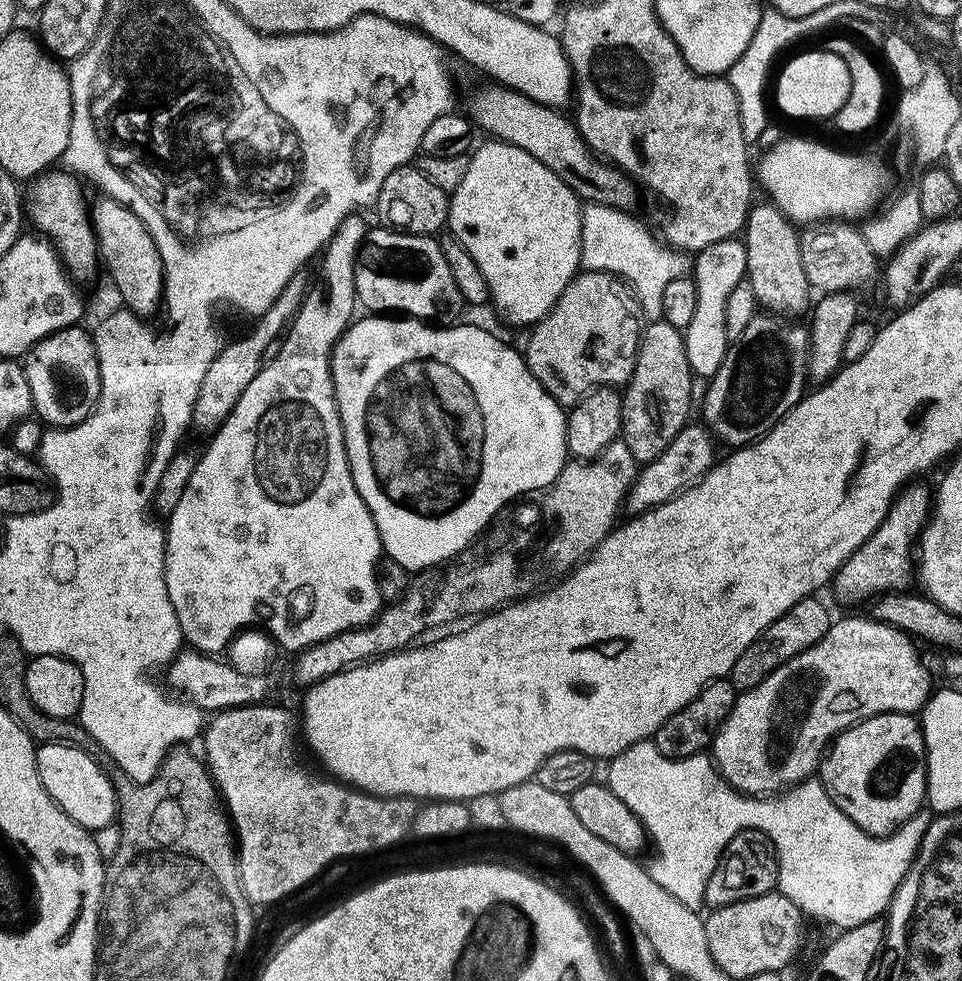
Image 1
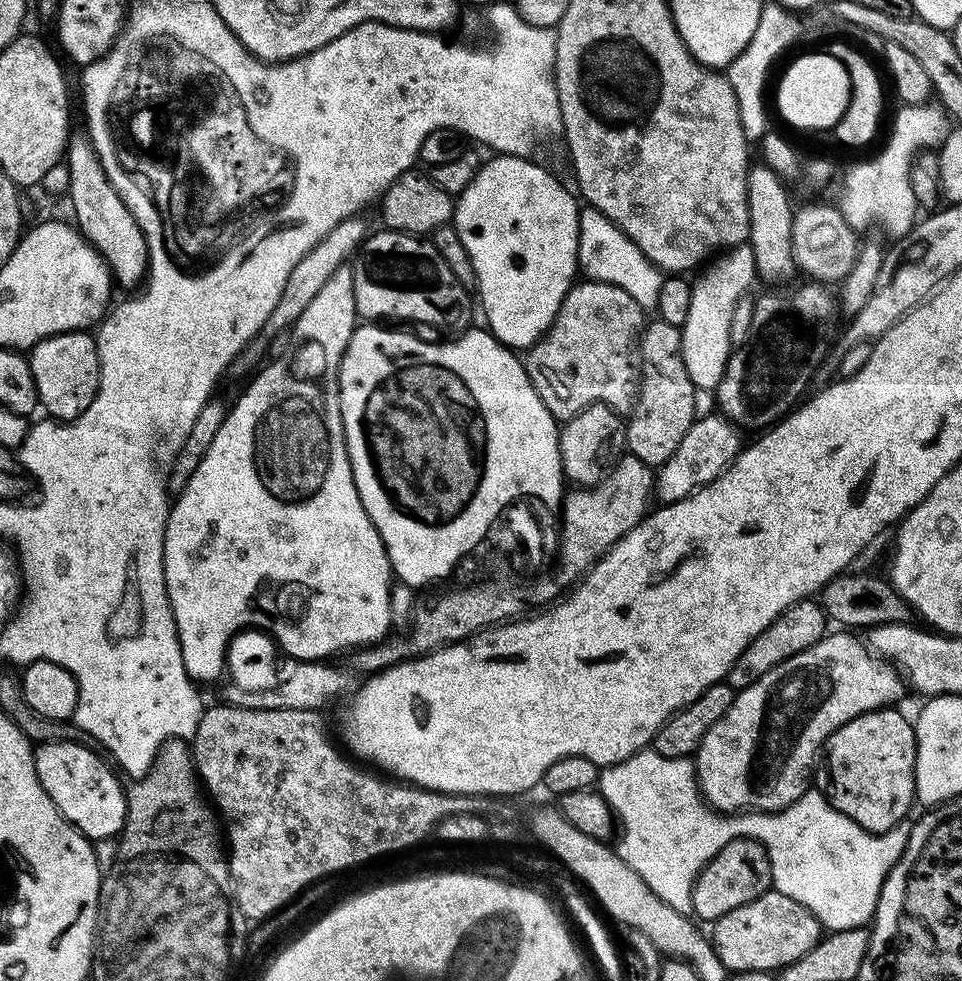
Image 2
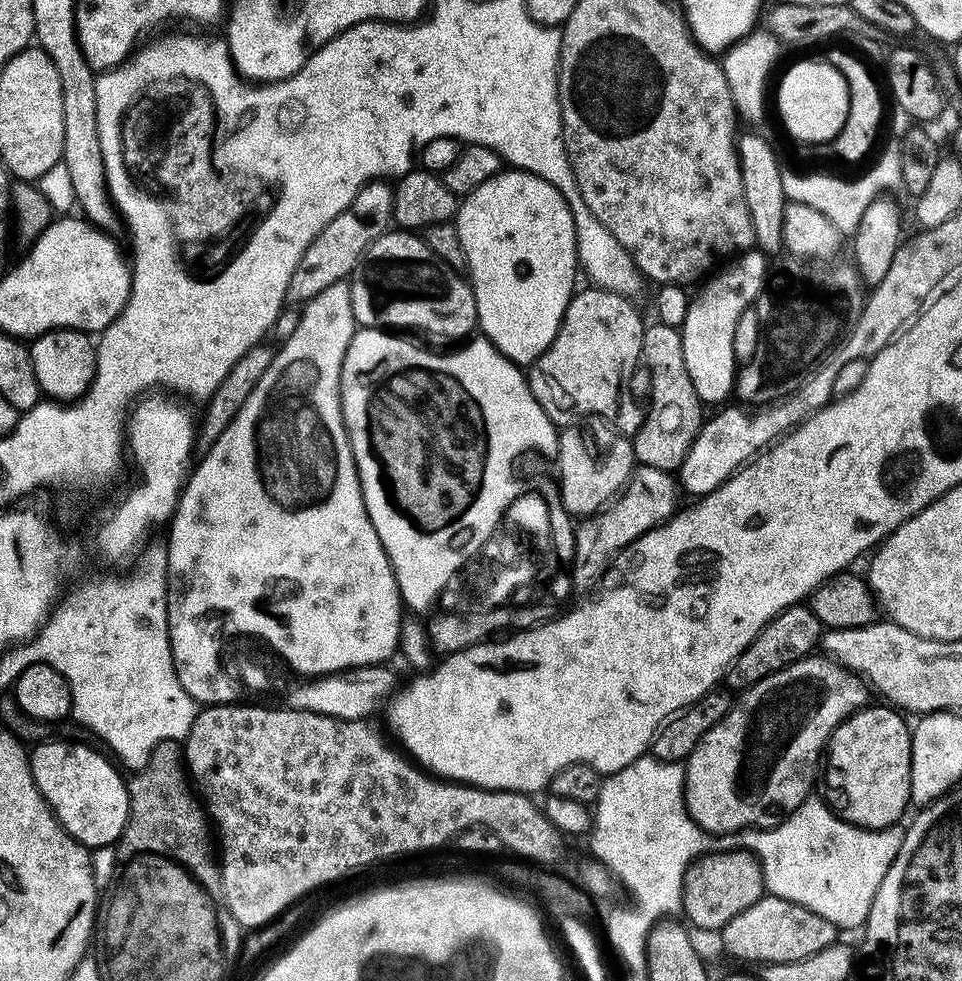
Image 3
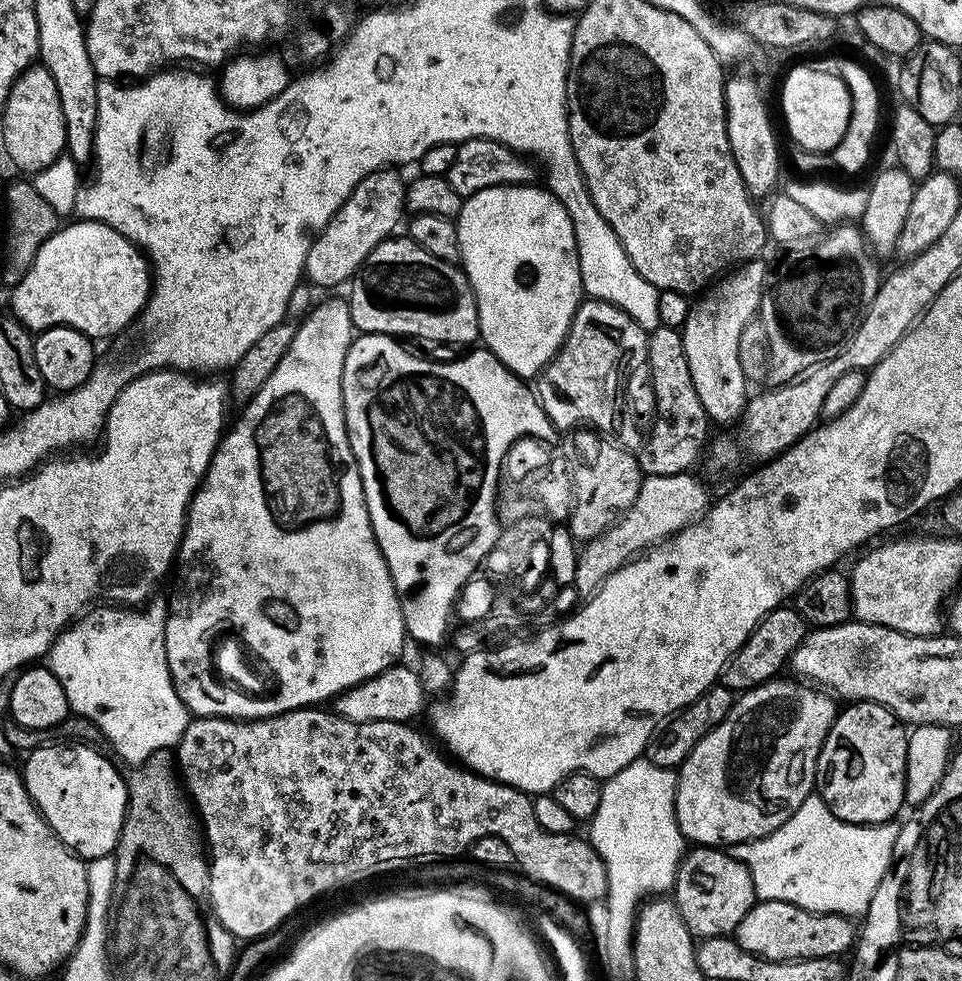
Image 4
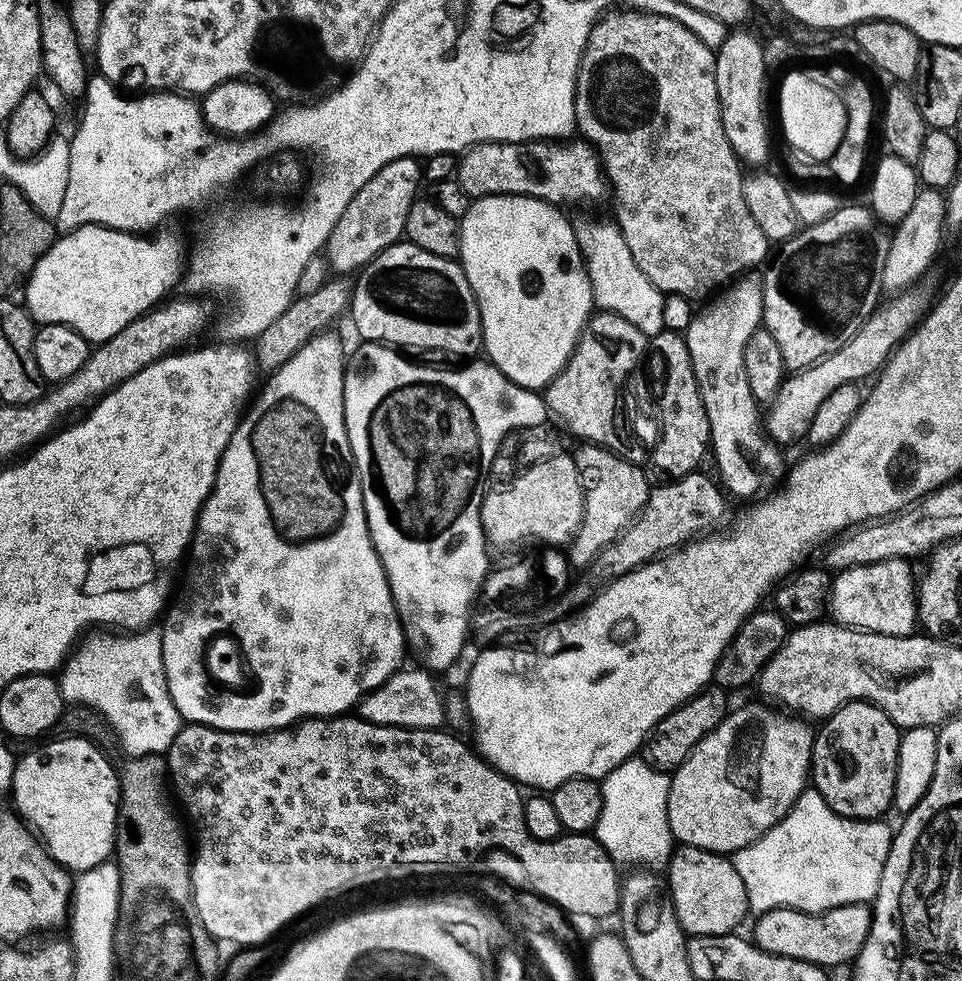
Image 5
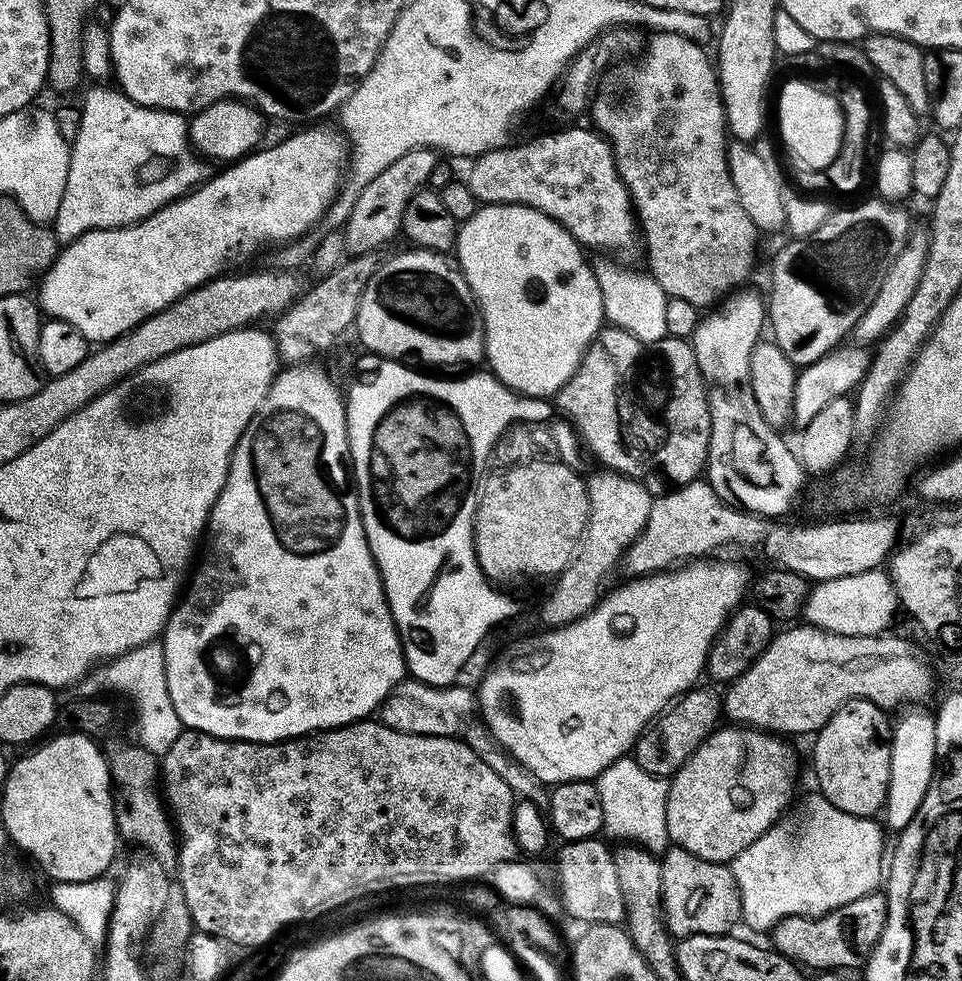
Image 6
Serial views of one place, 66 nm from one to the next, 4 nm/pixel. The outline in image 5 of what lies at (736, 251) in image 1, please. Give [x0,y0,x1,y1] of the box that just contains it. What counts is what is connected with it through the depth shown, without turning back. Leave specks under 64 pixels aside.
[686,274,786,498]

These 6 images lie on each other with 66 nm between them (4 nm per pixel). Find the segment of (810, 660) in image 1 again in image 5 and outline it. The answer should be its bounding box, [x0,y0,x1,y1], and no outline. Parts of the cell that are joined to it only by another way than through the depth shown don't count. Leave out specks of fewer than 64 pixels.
[668,703,813,854]

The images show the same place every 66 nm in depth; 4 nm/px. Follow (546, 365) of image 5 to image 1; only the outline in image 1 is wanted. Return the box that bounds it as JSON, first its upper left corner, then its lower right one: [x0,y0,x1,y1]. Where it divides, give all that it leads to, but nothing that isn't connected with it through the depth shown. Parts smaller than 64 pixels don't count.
[447,138,582,326]

